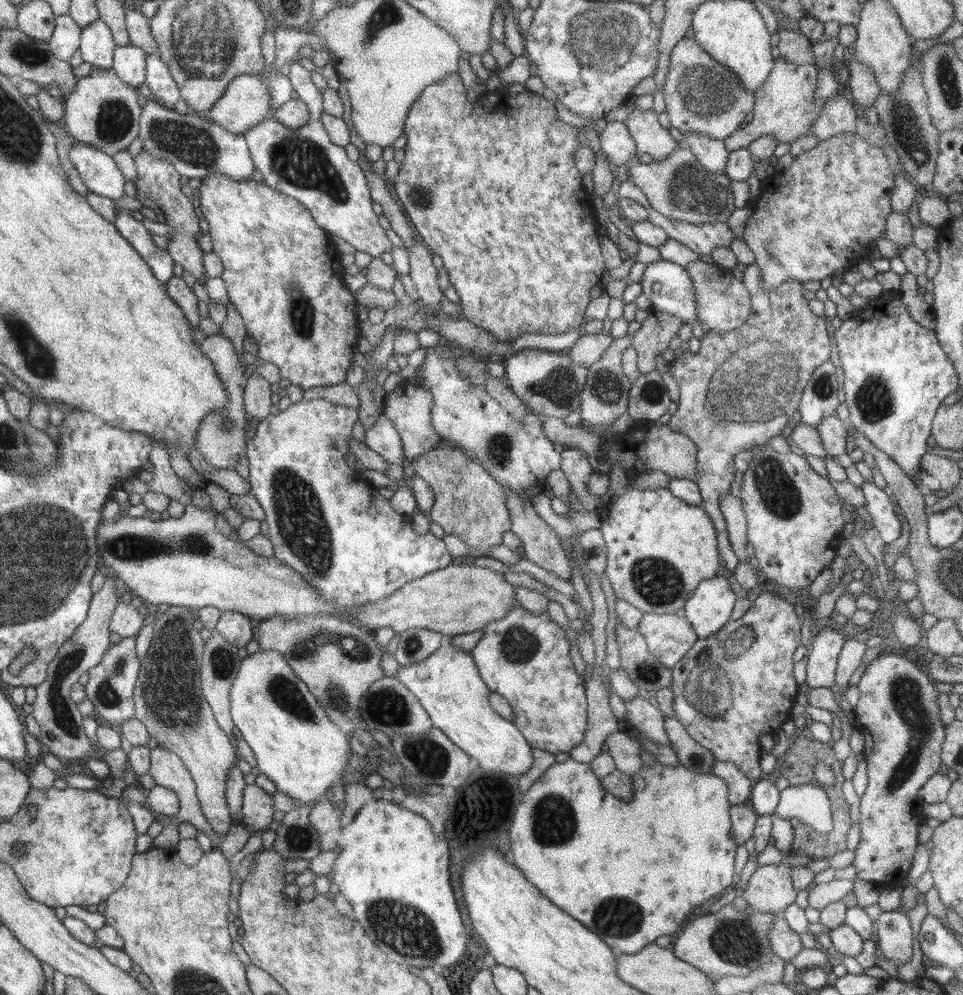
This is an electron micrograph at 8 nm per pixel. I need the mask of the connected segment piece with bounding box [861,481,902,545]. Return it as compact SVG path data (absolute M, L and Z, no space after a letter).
M866 481L861 488L866 497L866 510L874 520L872 526L879 532L886 545L894 542L902 532L902 524L894 513L896 504L893 504L888 494L880 490L874 482Z

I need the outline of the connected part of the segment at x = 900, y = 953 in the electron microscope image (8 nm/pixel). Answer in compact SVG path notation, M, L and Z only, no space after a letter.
M900 909L882 912L876 924L880 939L875 954L876 962L884 957L898 966L910 963L914 952L914 936L909 916Z

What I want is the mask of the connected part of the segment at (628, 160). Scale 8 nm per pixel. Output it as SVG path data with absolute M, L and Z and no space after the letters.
M620 121L607 122L606 128L598 134L598 141L615 169L626 166L627 180L629 180L629 168L636 162L635 159L632 161L632 157L637 146L625 123Z

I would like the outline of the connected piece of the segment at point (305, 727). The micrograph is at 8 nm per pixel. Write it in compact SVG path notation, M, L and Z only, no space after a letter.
M260 650L257 653L248 655L241 661L236 680L232 683L230 689L230 710L233 723L236 728L239 728L244 740L246 740L249 747L254 751L254 756L257 760L257 766L260 772L274 782L277 792L283 792L284 794L295 798L299 804L314 805L321 798L325 798L326 791L333 786L333 784L336 785L341 782L341 778L343 778L343 774L346 770L349 754L352 751L350 745L348 745L348 738L344 734L344 731L339 726L336 726L336 723L331 721L331 718L324 710L324 707L316 702L316 698L310 694L310 689L305 685L305 682L301 678L296 676L292 667L285 661L285 657L276 650Z

